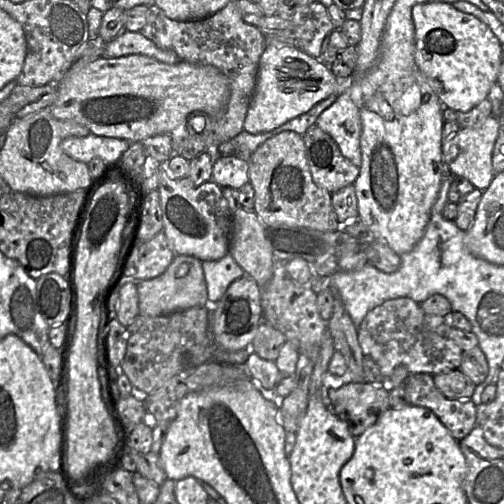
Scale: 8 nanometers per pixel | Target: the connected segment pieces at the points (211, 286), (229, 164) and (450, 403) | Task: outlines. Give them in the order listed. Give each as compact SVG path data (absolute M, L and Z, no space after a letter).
M230 252L219 260L202 261L202 266L210 303L217 303L233 281L246 275Z
M222 156L213 165L212 179L220 187L241 190L249 183L248 161L236 156Z
M410 374L402 387L409 405L431 410L456 440L465 438L475 427L476 405L472 399L447 398L435 386L433 375Z

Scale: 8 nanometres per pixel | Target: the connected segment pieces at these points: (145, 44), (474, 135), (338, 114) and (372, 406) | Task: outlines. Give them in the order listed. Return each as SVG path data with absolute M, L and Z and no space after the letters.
M128 30L107 43L102 57L113 59L128 55L144 55L166 64L175 64L181 61L174 51L159 48L141 32Z
M491 115L474 127L461 128L450 140L442 143L443 162L448 164L456 178L465 178L476 189L484 191L495 176L492 165L492 154L502 121Z
M347 93L339 95L336 101L320 114L315 125L329 134L342 154L360 167L362 160L360 110Z
M348 382L327 391L329 408L358 437L374 425L390 407L389 387L382 384Z

